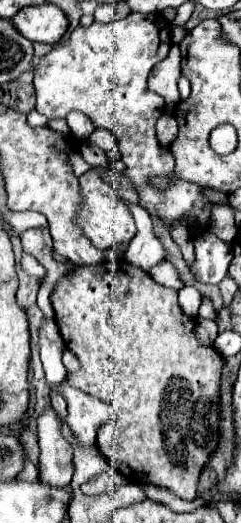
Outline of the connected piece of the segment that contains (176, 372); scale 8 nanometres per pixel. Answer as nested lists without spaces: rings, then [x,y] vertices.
[[[121,260],[121,262],[101,262],[101,264],[95,264],[95,266],[79,266],[79,268],[75,268],[75,272],[71,272],[71,274],[63,276],[61,280],[57,280],[57,284],[55,284],[53,292],[51,292],[51,304],[53,304],[55,322],[59,326],[59,334],[61,334],[63,342],[65,342],[65,346],[79,358],[79,370],[67,374],[69,386],[79,388],[79,390],[87,392],[89,396],[107,402],[115,412],[115,418],[107,426],[101,426],[97,430],[97,442],[95,442],[99,452],[107,458],[107,464],[111,468],[115,468],[129,484],[139,484],[139,486],[153,484],[153,486],[161,486],[161,488],[171,490],[173,494],[177,494],[183,500],[195,500],[199,474],[201,474],[207,458],[211,456],[211,452],[217,448],[219,382],[221,382],[223,356],[215,348],[203,348],[203,346],[197,344],[195,334],[193,334],[195,320],[181,312],[181,308],[177,304],[177,290],[159,286],[147,272],[139,270],[137,266],[131,266],[125,260]]]

